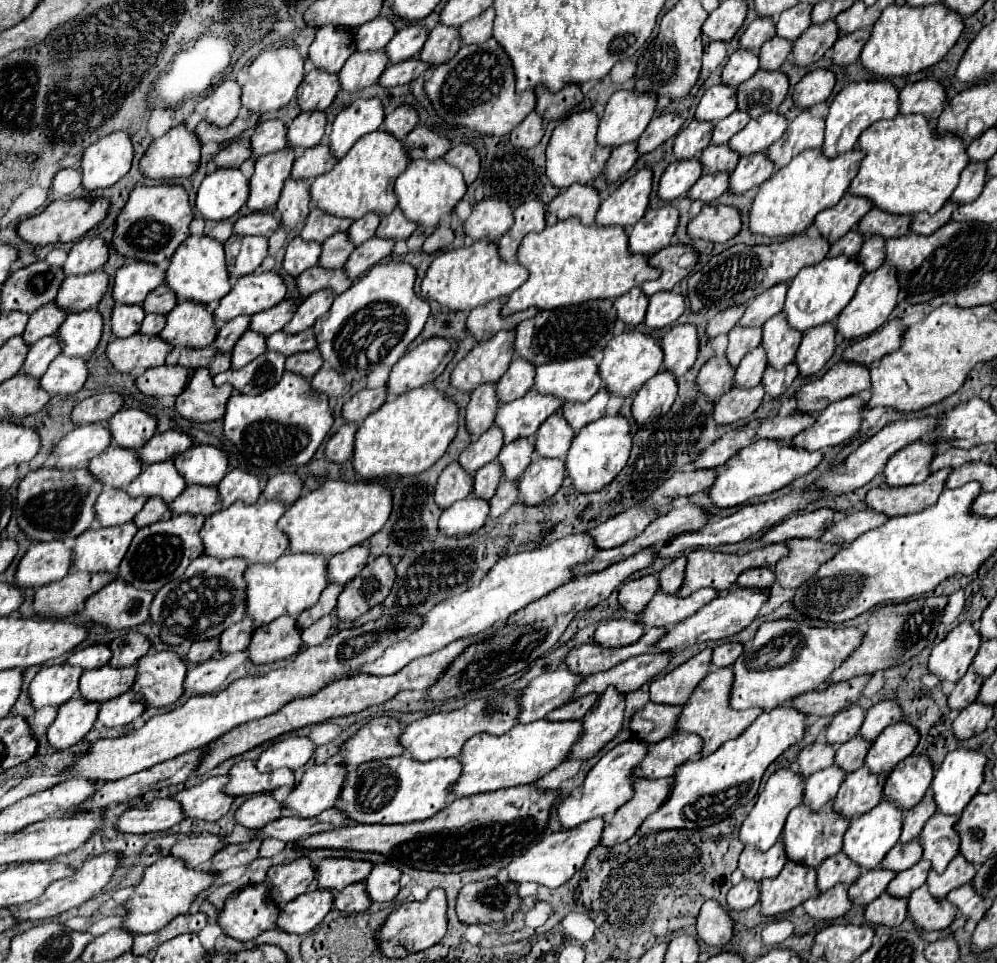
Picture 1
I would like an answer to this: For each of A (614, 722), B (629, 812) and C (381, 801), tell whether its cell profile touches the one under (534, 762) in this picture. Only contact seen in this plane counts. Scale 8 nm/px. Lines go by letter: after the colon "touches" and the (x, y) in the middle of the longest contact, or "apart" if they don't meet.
A: touches (575, 740)
B: apart
C: touches (455, 780)

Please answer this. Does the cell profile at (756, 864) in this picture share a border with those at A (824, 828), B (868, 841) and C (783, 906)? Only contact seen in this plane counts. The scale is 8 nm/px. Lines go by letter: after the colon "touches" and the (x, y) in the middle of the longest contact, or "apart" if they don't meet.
A: touches (784, 847)
B: apart
C: touches (775, 875)

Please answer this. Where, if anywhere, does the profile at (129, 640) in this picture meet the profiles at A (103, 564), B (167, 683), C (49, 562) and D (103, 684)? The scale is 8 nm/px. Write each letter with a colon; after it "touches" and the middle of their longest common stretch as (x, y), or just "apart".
A: apart
B: touches (143, 655)
C: apart
D: touches (120, 666)

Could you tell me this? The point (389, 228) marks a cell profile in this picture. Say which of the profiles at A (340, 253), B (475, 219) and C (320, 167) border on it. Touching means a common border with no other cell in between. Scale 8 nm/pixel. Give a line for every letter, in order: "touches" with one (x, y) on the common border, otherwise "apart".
A: apart
B: apart
C: apart

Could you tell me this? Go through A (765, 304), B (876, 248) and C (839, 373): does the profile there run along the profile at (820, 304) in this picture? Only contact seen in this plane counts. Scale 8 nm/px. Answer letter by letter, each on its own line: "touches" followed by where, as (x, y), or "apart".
A: touches (785, 296)
B: touches (861, 262)
C: apart

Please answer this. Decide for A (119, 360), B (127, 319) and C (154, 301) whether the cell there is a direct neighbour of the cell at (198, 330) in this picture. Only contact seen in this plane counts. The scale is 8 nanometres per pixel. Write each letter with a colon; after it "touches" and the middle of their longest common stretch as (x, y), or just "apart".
A: touches (166, 341)
B: apart
C: touches (172, 308)

